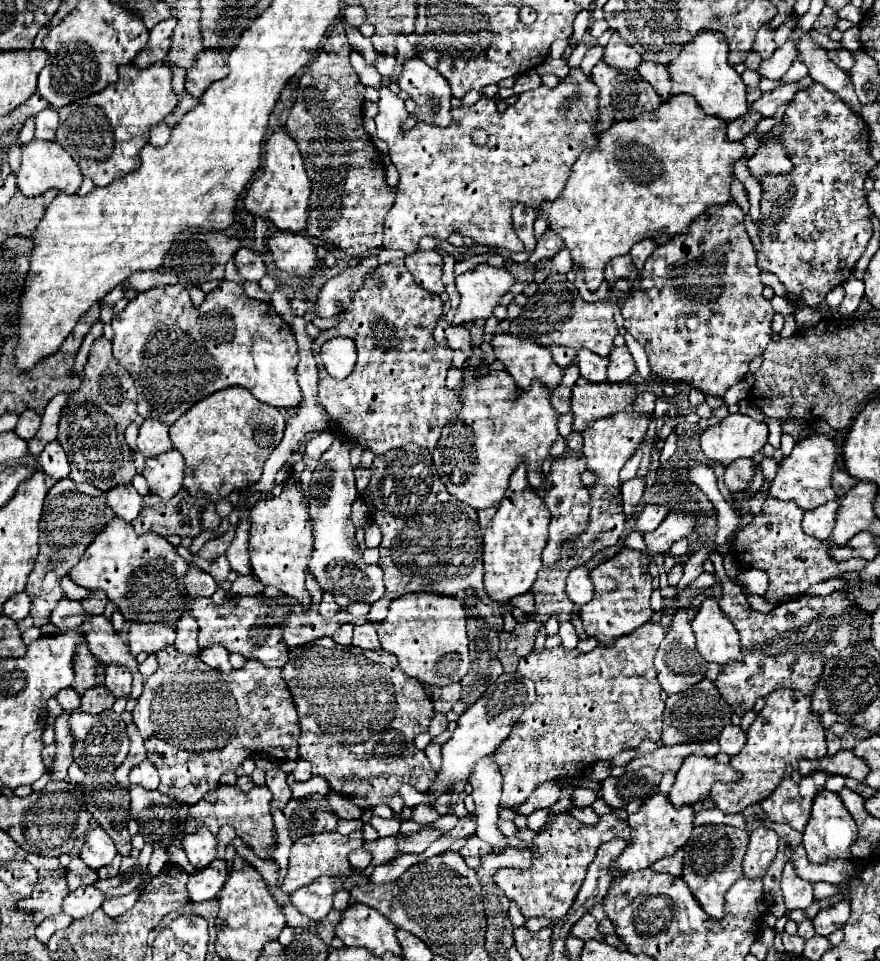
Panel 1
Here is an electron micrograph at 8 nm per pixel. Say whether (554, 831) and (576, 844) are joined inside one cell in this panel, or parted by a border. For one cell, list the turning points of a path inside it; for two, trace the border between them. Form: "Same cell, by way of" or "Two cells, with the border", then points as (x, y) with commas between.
Same cell, by way of (564, 839)

